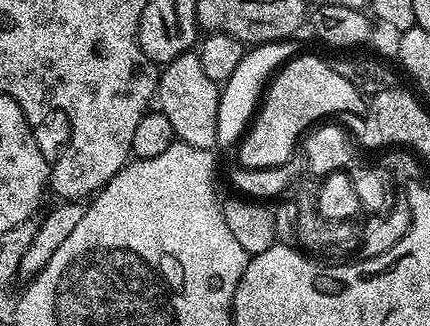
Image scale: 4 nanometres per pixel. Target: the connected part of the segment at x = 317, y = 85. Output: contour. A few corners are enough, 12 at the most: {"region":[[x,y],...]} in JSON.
{"region":[[333,64],[277,70],[237,146],[250,169],[284,164],[304,134],[368,101]]}

